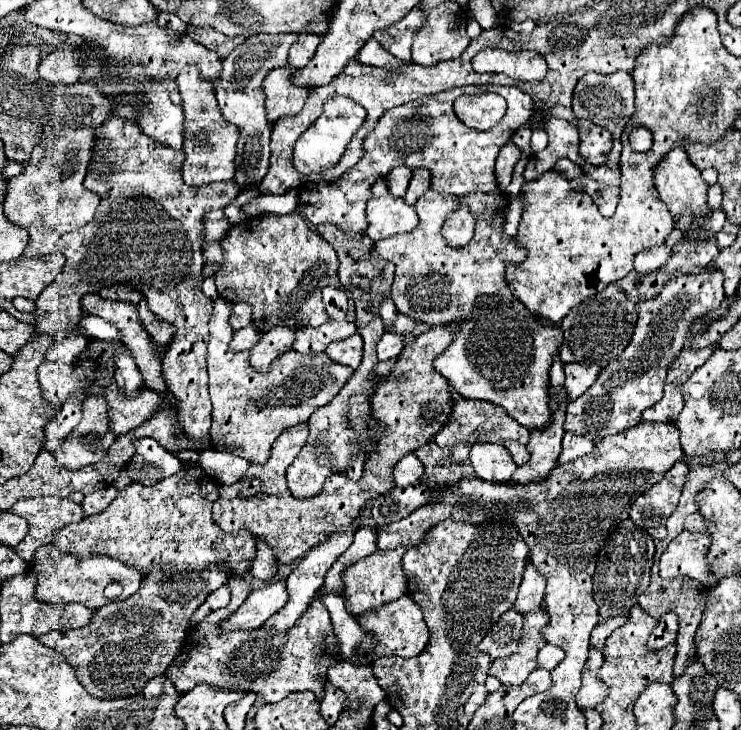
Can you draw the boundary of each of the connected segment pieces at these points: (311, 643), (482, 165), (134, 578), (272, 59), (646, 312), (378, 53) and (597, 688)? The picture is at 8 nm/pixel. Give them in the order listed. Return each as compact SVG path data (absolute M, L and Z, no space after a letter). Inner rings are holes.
M232 576L228 580L228 586L232 590L230 604L224 610L220 608L208 614L186 636L182 644L182 654L186 658L182 668L170 666L166 670L166 676L176 684L176 688L180 692L188 692L196 684L206 682L216 688L234 686L236 690L254 692L262 696L266 702L278 702L288 694L300 690L312 690L316 696L322 698L326 672L340 658L338 658L338 638L334 638L330 616L326 614L320 598L312 600L308 610L302 614L302 618L294 624L294 628L288 634L274 634L266 630L242 630L242 632L228 634L218 628L218 622L234 614L250 594L250 586L246 578Z
M466 86L466 88L452 88L434 96L426 96L424 100L416 100L416 102L408 102L404 106L396 106L390 108L388 112L382 114L382 118L378 120L378 126L366 136L366 140L362 142L364 146L364 156L360 158L360 162L356 166L352 166L350 170L346 170L342 174L342 178L338 178L336 182L308 182L298 190L298 214L304 214L306 220L314 226L318 224L334 224L338 226L344 234L364 234L366 232L366 202L370 198L370 188L376 180L386 178L386 174L390 174L392 168L396 166L408 166L412 170L416 168L426 168L432 174L432 184L434 190L438 192L450 192L456 196L464 196L468 192L494 192L498 190L496 178L494 178L494 162L496 156L502 148L502 144L506 144L512 134L524 126L534 114L532 108L532 98L528 94L524 94L522 90L514 88L514 86ZM482 92L494 92L500 94L506 102L508 102L508 110L504 114L504 118L498 122L496 128L490 128L486 132L478 132L472 128L466 128L454 114L452 104L460 94L482 94Z
M46 544L42 548L36 550L34 560L28 566L32 572L36 572L36 598L40 602L48 602L48 604L70 604L70 602L78 602L84 604L90 610L98 610L106 604L104 598L104 588L110 582L118 582L122 584L124 592L120 596L120 600L126 600L128 596L132 596L138 588L140 588L140 580L142 574L136 568L124 566L122 562L108 558L108 556L90 556L90 558L82 558L78 560L72 554L66 554L62 550L58 550L54 544Z
M256 34L250 36L238 50L234 50L228 58L222 60L222 78L216 82L216 98L222 116L236 124L240 130L236 158L234 158L234 182L240 190L258 188L260 180L268 174L268 158L270 158L270 126L266 120L264 108L264 92L262 80L274 68L288 62L288 50L296 42L298 34Z
M708 270L696 276L678 276L670 280L654 300L638 302L638 326L630 344L600 372L598 380L580 398L568 404L564 430L598 442L636 426L640 422L640 414L662 398L668 366L682 350L690 332L690 322L722 304L722 282L724 278L720 270Z
M374 38L364 44L364 48L358 54L358 60L364 62L364 64L368 64L368 66L380 66L380 68L386 68L386 70L396 70L396 66L404 66L402 60L394 58Z
M590 646L590 654L586 660L586 666L582 670L582 688L576 694L576 704L580 708L594 708L598 702L602 702L608 694L608 688L602 680L598 680L598 670L604 662L604 656L600 650L594 650Z

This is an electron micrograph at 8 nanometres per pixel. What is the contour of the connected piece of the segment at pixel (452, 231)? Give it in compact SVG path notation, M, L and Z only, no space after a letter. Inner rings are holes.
M466 208L454 210L442 226L442 234L452 248L466 246L472 238L472 232L474 232L474 218Z

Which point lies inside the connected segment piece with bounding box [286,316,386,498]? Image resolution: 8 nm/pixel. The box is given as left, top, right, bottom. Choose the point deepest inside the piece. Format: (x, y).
(337, 430)

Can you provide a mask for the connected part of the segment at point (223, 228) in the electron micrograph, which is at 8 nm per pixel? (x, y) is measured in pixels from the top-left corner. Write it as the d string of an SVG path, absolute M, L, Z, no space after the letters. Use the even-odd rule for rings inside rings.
M226 218L222 220L214 220L214 222L206 222L206 236L204 236L204 244L212 242L212 240L222 240L230 228L230 222L226 222Z

